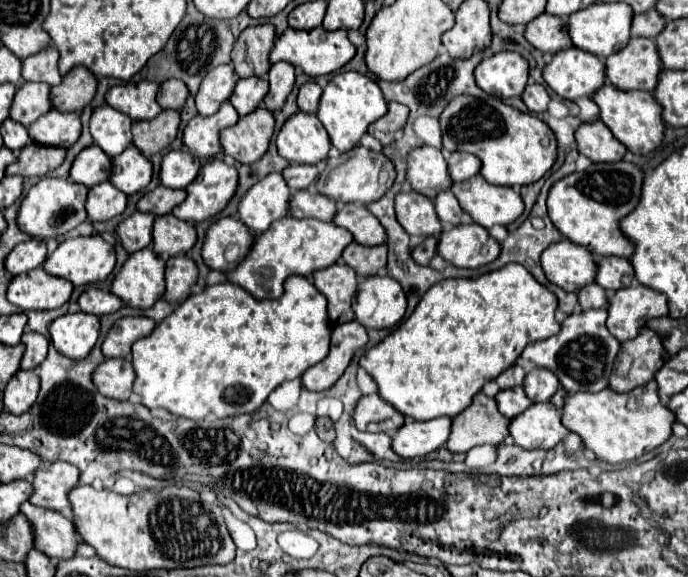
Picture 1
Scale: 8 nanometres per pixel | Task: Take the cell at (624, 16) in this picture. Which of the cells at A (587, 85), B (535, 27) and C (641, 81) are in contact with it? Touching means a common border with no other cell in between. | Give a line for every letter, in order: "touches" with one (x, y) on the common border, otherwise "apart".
A: touches (588, 52)
B: touches (568, 32)
C: touches (617, 51)

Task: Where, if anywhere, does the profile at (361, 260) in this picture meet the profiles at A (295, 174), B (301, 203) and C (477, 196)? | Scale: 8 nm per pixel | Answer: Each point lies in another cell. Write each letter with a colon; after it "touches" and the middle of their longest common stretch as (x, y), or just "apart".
A: apart
B: apart
C: apart

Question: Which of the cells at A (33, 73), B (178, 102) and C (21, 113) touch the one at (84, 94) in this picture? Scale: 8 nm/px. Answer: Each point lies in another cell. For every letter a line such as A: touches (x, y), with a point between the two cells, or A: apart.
A: touches (59, 83)
B: apart
C: touches (49, 97)

